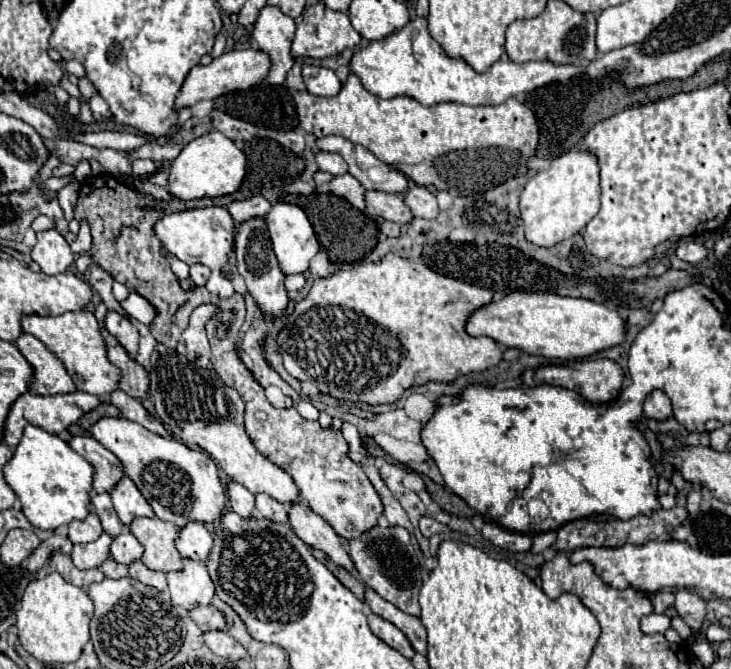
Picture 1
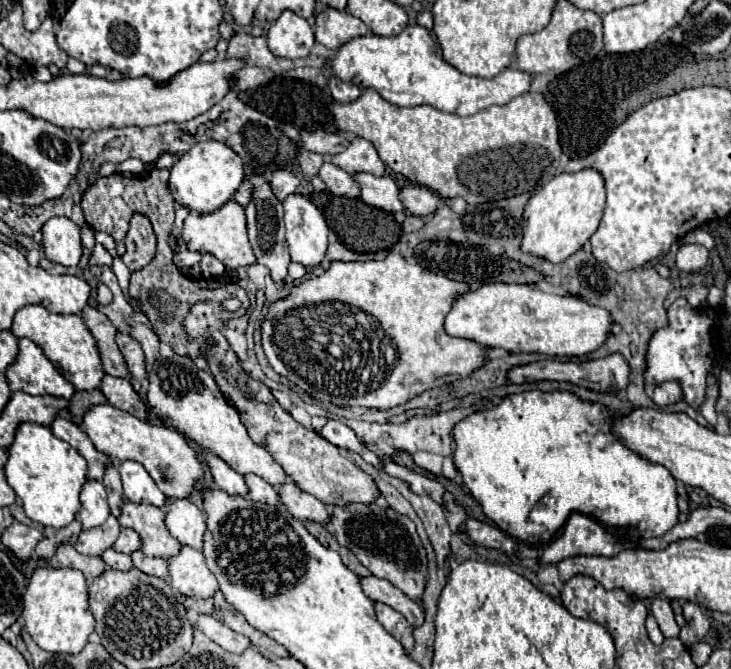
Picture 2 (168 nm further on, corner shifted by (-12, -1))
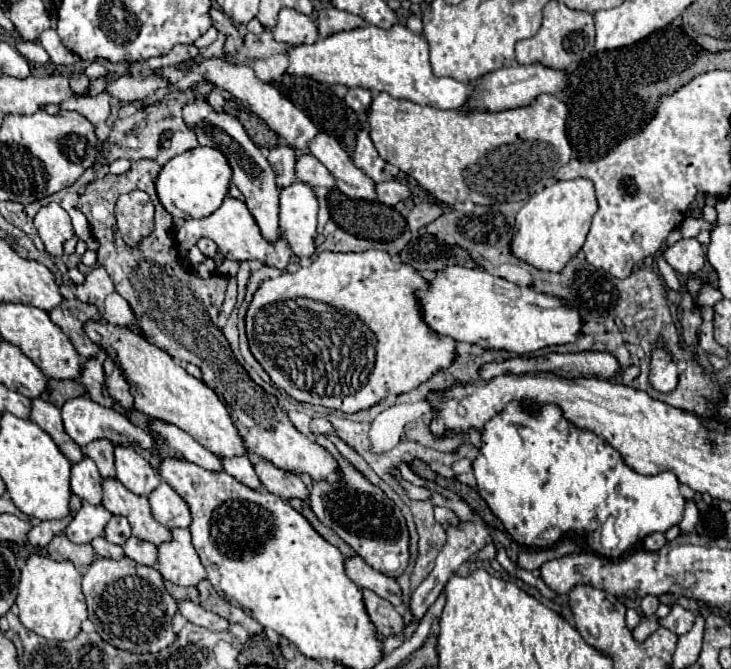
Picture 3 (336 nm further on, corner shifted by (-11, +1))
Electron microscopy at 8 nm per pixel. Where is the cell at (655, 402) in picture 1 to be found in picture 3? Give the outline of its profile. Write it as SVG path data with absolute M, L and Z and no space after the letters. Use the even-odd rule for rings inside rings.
M655 349L651 357L651 375L649 375L649 383L653 385L653 389L661 393L671 393L677 387L677 379L679 373L671 355L661 349Z

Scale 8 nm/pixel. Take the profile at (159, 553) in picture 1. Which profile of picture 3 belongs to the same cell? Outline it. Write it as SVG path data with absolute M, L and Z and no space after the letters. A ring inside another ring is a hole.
M103 479L103 507L113 515L127 517L137 539L153 545L167 543L167 539L171 539L171 531L153 519L149 499L131 493L117 479Z

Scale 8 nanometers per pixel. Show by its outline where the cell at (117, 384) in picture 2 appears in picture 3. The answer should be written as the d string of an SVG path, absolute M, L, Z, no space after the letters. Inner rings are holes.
M89 359L83 363L83 373L81 381L93 401L97 401L103 407L113 407L115 399L111 399L107 385L105 385L105 375L103 375L103 363L99 359Z

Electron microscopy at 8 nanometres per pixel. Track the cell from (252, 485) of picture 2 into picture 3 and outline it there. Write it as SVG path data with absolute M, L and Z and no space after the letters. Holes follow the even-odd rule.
M231 457L231 459L221 459L223 461L223 469L225 473L229 473L231 477L235 477L239 483L251 487L253 491L261 491L261 483L259 477L255 475L253 463L247 457Z

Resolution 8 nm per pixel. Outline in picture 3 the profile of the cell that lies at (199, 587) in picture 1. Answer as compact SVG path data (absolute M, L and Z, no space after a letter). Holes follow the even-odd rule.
M173 529L173 539L159 545L159 573L163 579L181 585L197 587L199 581L207 579L203 563L191 543L191 533L187 529Z

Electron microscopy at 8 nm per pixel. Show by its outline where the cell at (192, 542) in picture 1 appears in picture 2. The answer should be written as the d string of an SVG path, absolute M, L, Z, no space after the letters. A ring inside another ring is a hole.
M166 499L168 511L166 511L166 529L172 537L176 537L184 545L192 545L194 549L200 549L200 541L204 535L204 517L200 509L190 499Z

